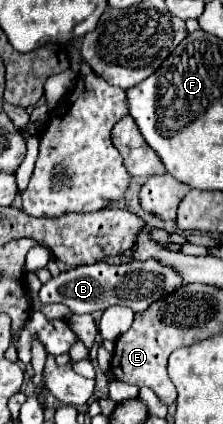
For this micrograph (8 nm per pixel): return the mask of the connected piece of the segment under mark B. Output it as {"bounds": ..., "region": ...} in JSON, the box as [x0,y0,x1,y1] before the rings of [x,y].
{"bounds":[40,260,182,314],"region":[[[146,260],[146,262],[128,262],[128,264],[110,264],[110,262],[100,262],[100,264],[86,264],[86,266],[76,266],[70,268],[68,272],[62,272],[60,276],[52,278],[50,282],[42,284],[40,288],[40,300],[44,304],[48,302],[60,302],[72,310],[72,314],[92,314],[92,312],[104,312],[106,308],[114,304],[122,304],[132,308],[134,312],[146,310],[154,300],[160,300],[164,294],[176,290],[182,286],[182,278],[158,264],[156,260]]]}

